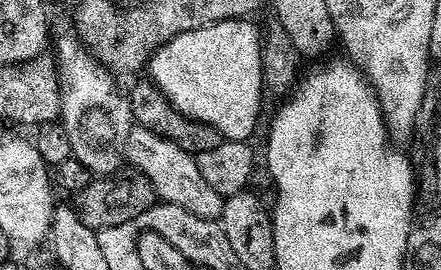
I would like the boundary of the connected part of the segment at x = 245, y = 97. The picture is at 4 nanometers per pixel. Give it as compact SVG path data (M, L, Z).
M249 18L240 20L220 20L203 26L199 30L187 30L165 44L160 44L149 57L147 73L153 79L160 95L177 112L201 124L210 124L214 130L227 140L248 141L249 135L257 128L257 115L261 112L261 42L263 32L253 25Z

